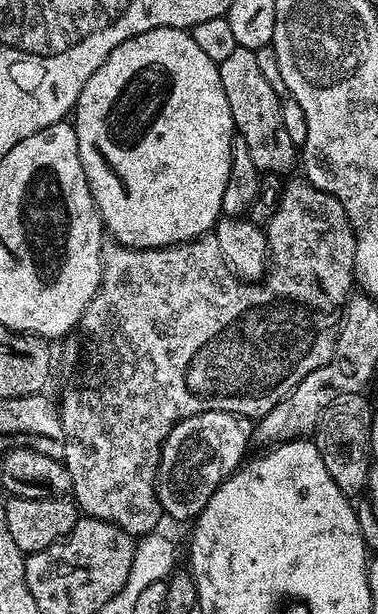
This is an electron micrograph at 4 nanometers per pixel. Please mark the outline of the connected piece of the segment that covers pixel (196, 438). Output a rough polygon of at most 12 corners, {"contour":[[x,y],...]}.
{"contour":[[206,411],[160,446],[156,498],[191,522],[245,460],[253,418]]}

